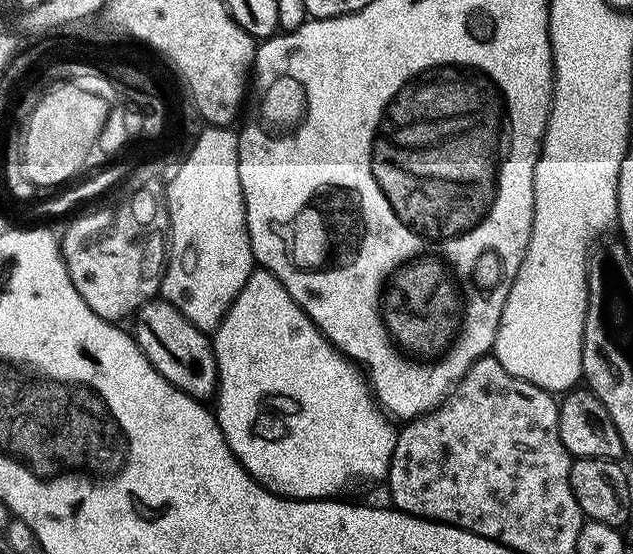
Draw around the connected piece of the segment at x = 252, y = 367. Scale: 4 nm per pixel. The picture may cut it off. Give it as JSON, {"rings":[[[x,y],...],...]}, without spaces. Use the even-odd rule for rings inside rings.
{"rings":[[[262,267],[252,268],[245,287],[213,333],[219,426],[240,463],[272,493],[300,501],[331,499],[354,477],[382,482],[397,436],[392,418],[379,408],[360,366],[347,360],[314,325],[283,284]]]}

